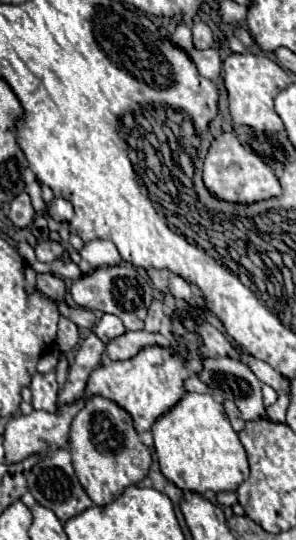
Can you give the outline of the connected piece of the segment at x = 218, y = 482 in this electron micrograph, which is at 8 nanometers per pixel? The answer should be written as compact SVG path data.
M186 394L154 426L154 448L162 474L182 490L204 494L206 490L236 490L250 474L246 450L220 402L212 394Z

